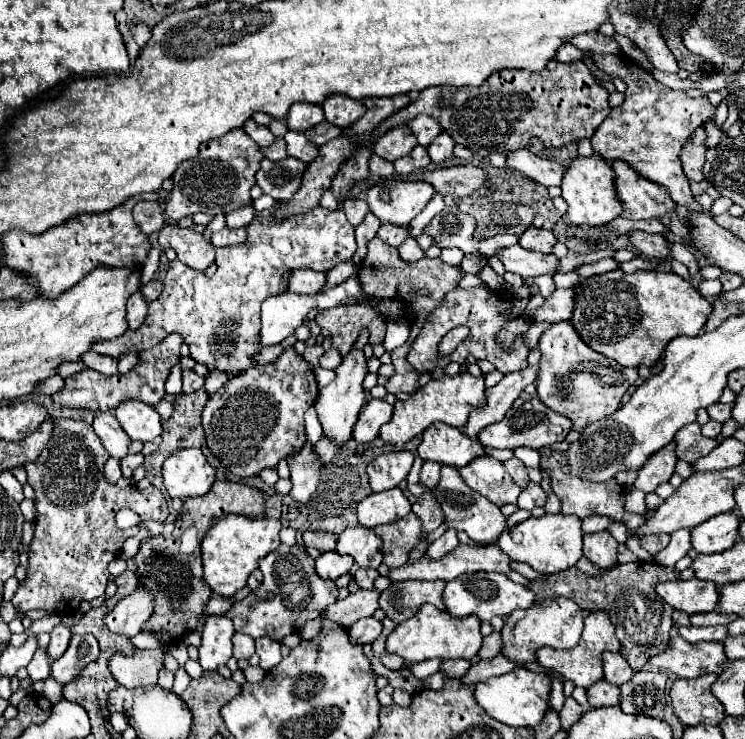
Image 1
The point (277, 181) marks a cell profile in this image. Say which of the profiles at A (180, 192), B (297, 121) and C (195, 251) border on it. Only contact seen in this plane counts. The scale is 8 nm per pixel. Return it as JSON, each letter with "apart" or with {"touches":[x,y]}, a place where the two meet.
{"A":{"touches":[258,170]},"B":"apart","C":"apart"}

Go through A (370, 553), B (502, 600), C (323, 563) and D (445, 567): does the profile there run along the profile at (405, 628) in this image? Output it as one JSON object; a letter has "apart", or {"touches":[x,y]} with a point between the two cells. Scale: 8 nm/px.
{"A":"apart","B":{"touches":[462,616]},"C":"apart","D":"apart"}

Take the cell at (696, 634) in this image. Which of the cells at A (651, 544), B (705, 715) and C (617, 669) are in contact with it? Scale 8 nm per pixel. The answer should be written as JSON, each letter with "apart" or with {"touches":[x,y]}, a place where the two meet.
{"A":"apart","B":"apart","C":"apart"}

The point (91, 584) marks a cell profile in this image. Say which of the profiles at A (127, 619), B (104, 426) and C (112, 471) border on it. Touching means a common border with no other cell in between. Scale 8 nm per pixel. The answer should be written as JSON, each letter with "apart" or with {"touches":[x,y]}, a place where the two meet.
{"A":"apart","B":{"touches":[100,440]},"C":{"touches":[104,476]}}

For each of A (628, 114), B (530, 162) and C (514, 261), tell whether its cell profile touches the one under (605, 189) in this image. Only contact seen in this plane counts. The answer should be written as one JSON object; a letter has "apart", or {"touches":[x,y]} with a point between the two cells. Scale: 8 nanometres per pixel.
{"A":{"touches":[601,157]},"B":{"touches":[563,176]},"C":"apart"}

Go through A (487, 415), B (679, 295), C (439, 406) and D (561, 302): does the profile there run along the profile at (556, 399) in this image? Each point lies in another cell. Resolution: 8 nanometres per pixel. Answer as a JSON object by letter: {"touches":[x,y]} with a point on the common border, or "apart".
{"A":{"touches":[536,375]},"B":{"touches":[596,350]},"C":"apart","D":{"touches":[560,321]}}

